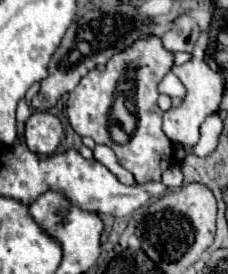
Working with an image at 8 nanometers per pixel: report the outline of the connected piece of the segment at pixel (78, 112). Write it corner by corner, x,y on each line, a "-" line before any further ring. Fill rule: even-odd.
151,36
149,40
139,40
133,48
129,48
129,52
117,54
113,56
113,60
109,60
109,64
105,66
103,72
93,70
87,76
81,78
81,82
75,86
75,90
69,94
67,100
67,118
69,124
73,126
73,130
85,138
93,138
95,144
107,144
109,148
113,148
113,152
117,154
119,164
129,170
135,180
139,184
147,184
147,182
159,182
163,172
175,162
175,152
173,152
173,142
165,136
165,132
161,130
161,108
157,106
157,84
159,80
173,68
173,54
165,52
161,38
-
123,82
133,82
135,86
135,116
137,116
137,126
129,138
127,144
117,144
113,142
111,134
109,134
109,114
115,102
115,94
119,84

